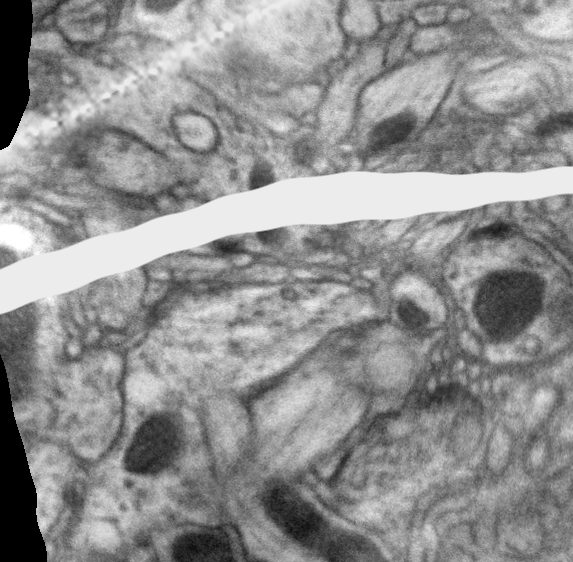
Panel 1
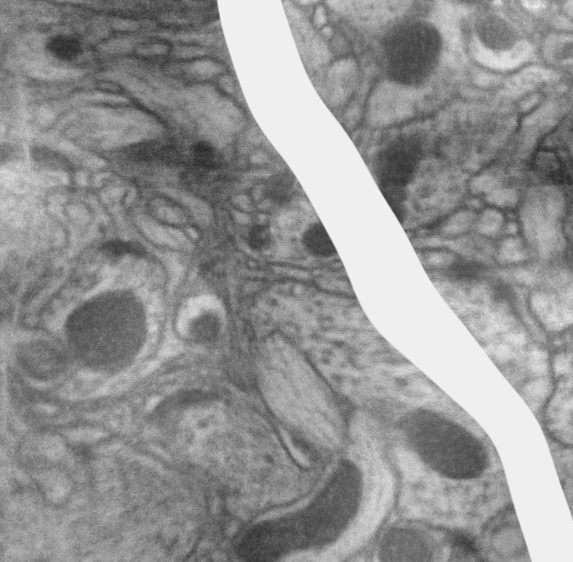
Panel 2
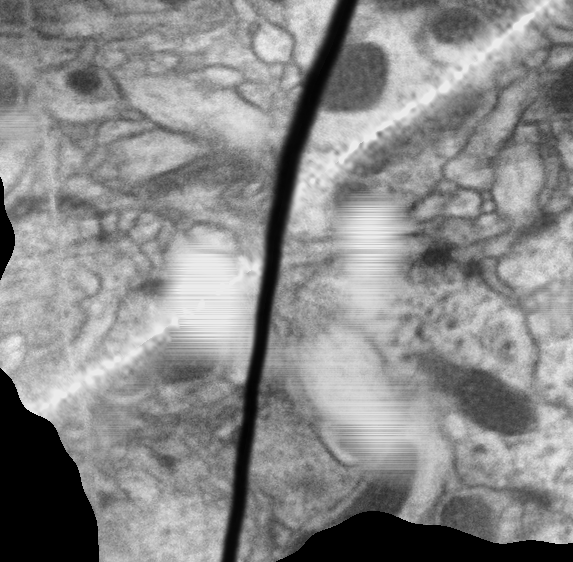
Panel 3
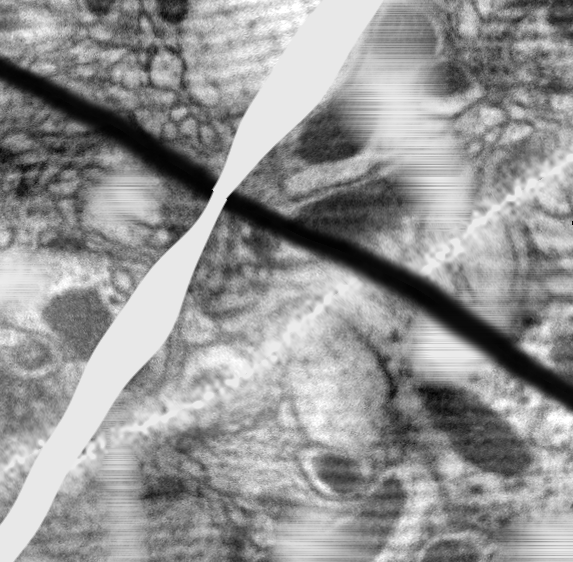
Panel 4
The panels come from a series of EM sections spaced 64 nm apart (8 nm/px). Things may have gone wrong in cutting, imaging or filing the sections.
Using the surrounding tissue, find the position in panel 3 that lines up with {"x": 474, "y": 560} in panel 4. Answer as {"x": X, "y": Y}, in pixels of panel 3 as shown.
{"x": 487, "y": 516}

